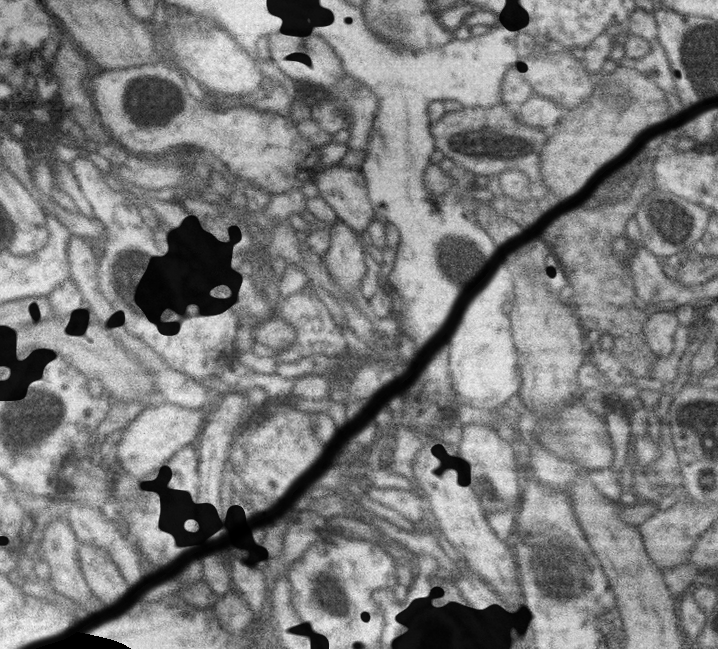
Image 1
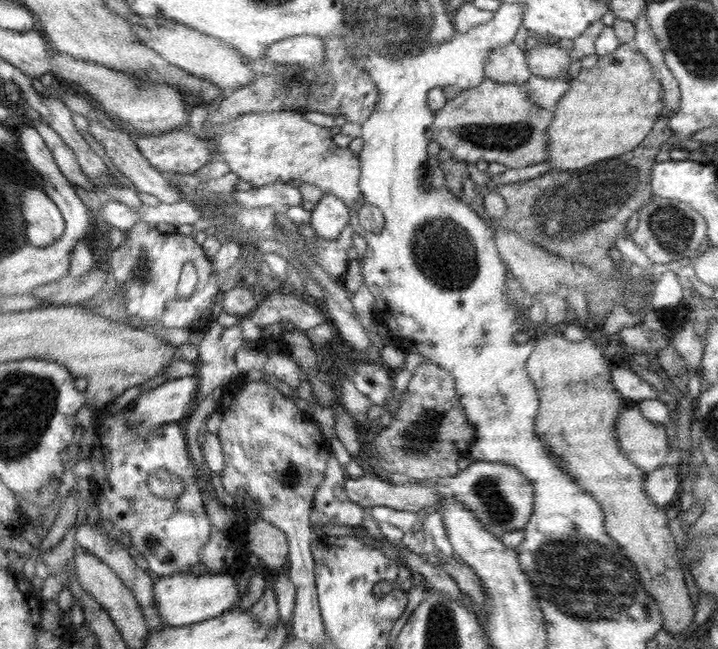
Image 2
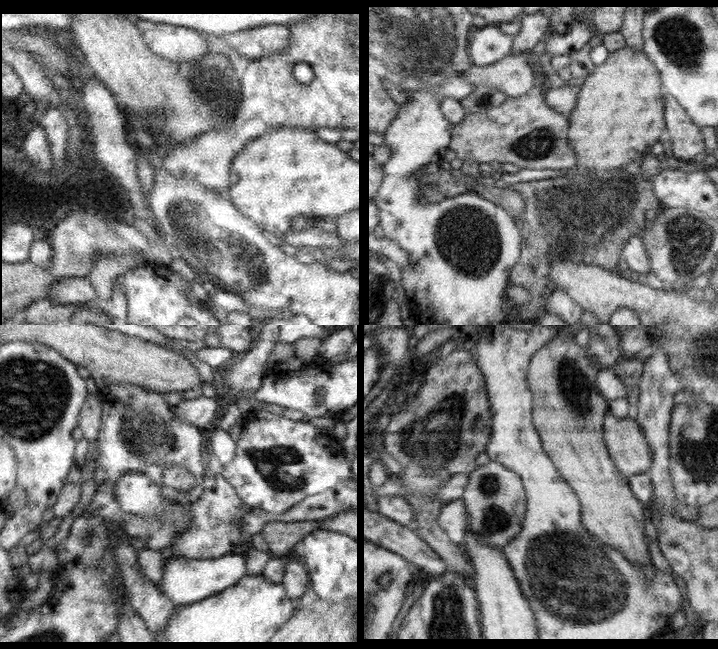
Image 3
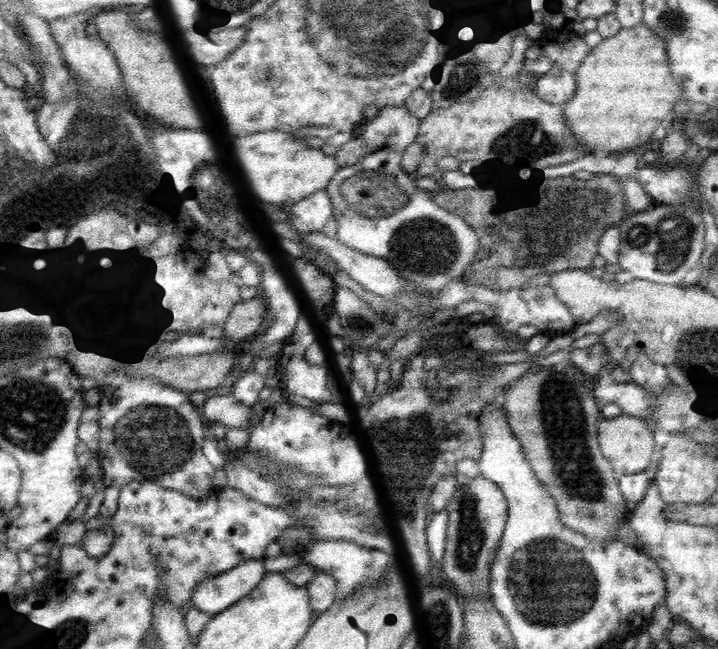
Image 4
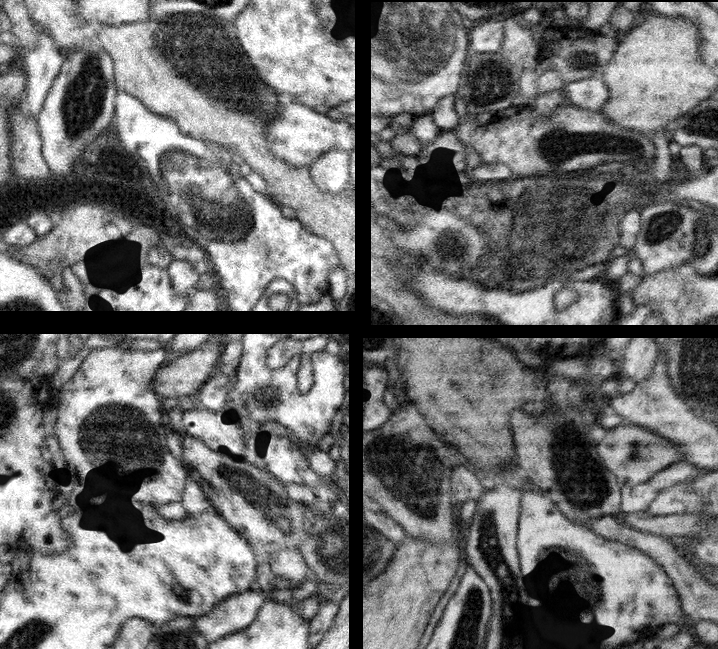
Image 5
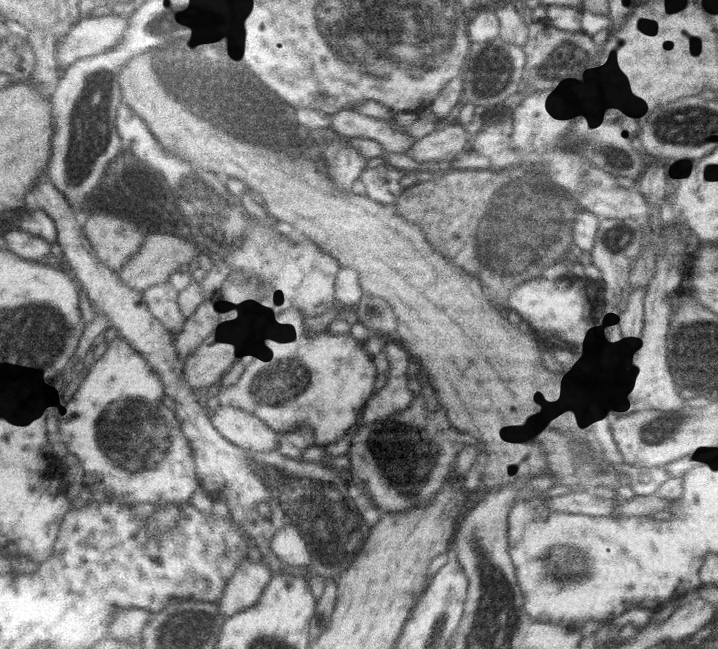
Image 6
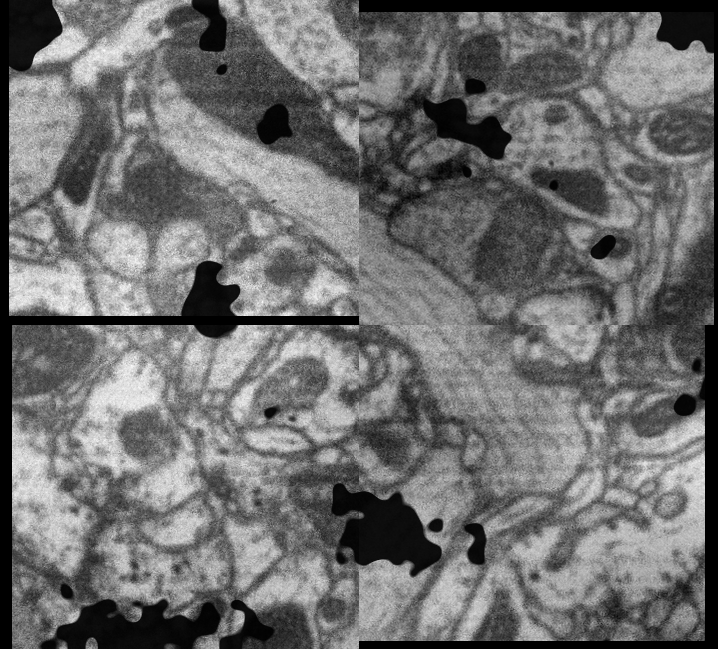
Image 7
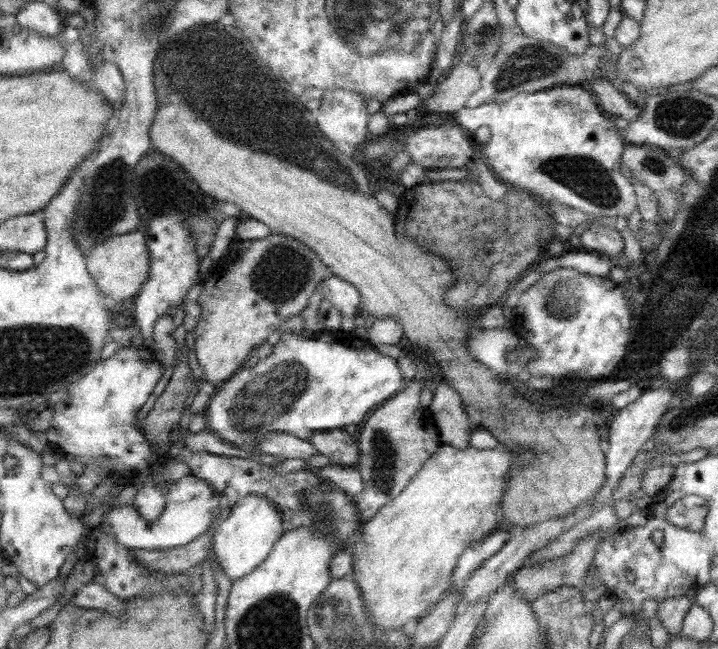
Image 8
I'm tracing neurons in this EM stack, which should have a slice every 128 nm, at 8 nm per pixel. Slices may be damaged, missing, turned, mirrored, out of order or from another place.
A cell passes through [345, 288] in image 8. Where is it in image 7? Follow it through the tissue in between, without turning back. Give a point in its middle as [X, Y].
[326, 285]

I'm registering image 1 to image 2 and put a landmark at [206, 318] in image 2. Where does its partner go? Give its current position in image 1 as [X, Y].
[221, 350]

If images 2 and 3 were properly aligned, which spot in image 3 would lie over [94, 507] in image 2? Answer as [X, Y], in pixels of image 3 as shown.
[98, 486]

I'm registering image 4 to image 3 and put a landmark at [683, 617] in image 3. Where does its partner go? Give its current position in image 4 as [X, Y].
[653, 611]

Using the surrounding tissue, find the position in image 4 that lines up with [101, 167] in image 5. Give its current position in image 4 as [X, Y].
[121, 182]

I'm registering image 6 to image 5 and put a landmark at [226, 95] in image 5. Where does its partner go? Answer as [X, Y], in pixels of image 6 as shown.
[229, 118]

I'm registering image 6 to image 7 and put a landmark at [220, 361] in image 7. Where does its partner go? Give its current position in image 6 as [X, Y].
[205, 354]

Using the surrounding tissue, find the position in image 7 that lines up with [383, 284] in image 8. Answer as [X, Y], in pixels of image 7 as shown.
[379, 296]

